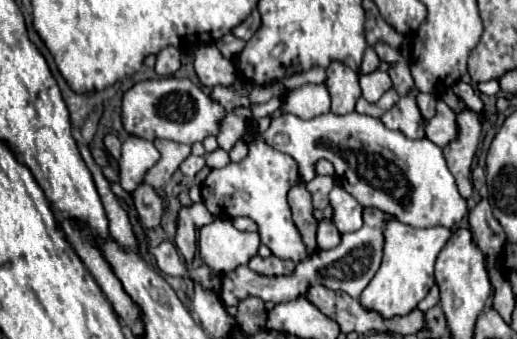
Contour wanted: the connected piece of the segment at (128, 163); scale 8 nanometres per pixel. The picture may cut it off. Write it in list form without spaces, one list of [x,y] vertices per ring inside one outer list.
[[[130,135],[122,143],[120,157],[120,185],[126,193],[132,193],[140,183],[144,173],[160,159],[158,149],[152,141]]]

